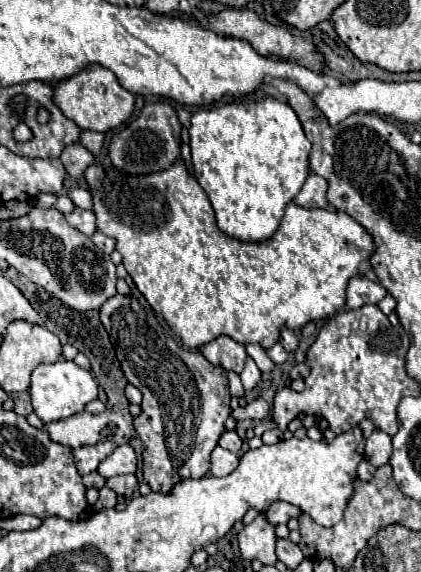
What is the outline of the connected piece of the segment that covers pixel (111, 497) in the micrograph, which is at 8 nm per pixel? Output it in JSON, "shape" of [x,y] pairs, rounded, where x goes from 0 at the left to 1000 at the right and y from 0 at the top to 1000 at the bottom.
{"shape":[[[245,851],[240,855],[240,862],[235,862],[235,876],[221,883],[230,893],[240,893],[240,890],[249,890],[249,886],[273,886],[278,883],[278,865],[264,858],[264,855],[254,855],[254,851]]]}

